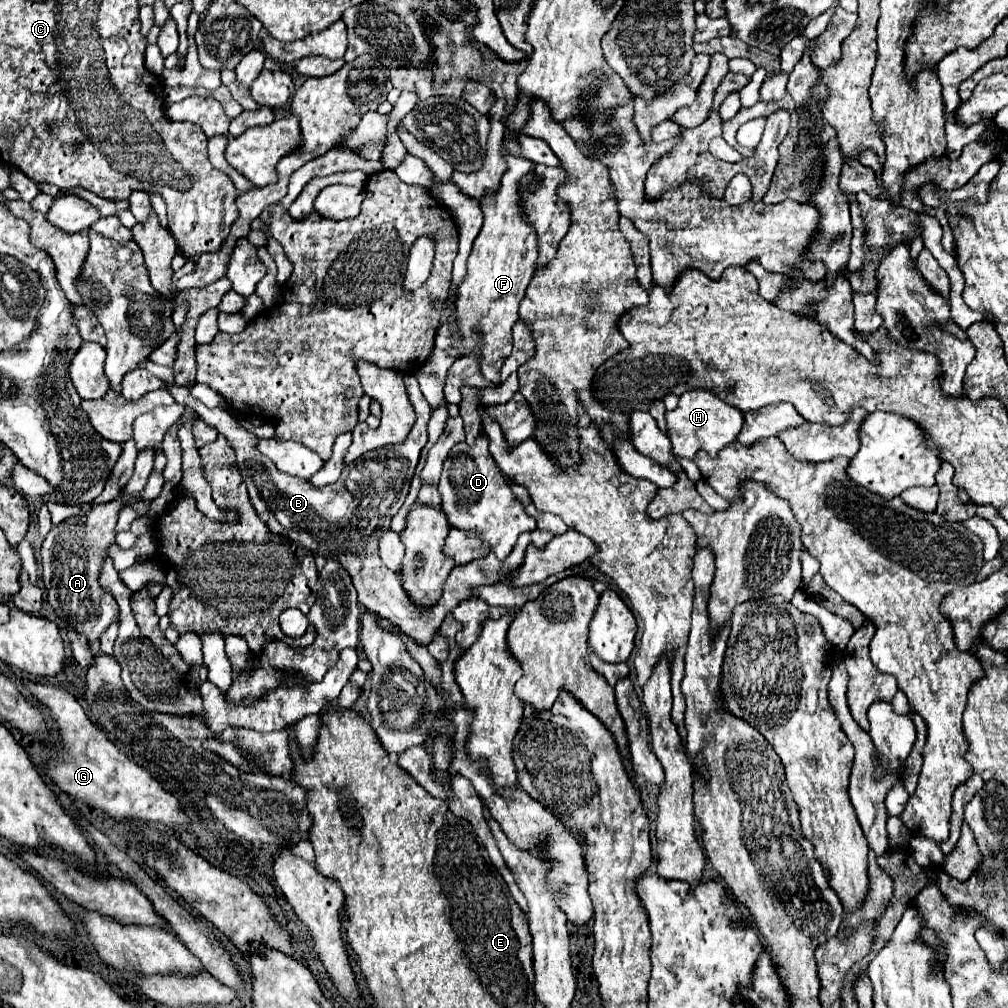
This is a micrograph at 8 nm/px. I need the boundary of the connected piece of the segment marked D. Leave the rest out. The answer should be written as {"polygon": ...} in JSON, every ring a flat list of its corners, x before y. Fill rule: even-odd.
{"polygon":[[484,435,476,439,474,447,468,443,454,445,450,459,444,463,438,489,448,523,456,529,476,533,486,545,490,545,500,561,510,555,520,533,536,529,536,519,526,515,524,505,514,497,508,479,502,475,498,463,488,451,488,437]]}

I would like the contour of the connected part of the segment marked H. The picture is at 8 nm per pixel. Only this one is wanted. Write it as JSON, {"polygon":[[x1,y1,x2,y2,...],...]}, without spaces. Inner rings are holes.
{"polygon":[[704,389,688,391,680,397,678,409,666,411,666,429,672,441,672,455,694,459,698,451,706,451,708,455,716,455,720,449,736,441,740,429,744,425,744,417,740,409,728,405,718,395,708,393]]}

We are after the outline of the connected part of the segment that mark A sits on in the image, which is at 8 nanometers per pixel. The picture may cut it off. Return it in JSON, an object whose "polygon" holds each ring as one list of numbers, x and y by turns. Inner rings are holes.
{"polygon":[[120,495,108,503,90,503,90,513,68,517,60,525,52,527,40,551,42,581,48,591,48,603,54,607,58,617,66,623,74,623,74,629,84,633,92,647,98,645,98,635,102,635,110,623,118,621,118,605,114,597,100,587,98,571,106,559,106,549,114,543,114,527,127,499]]}

